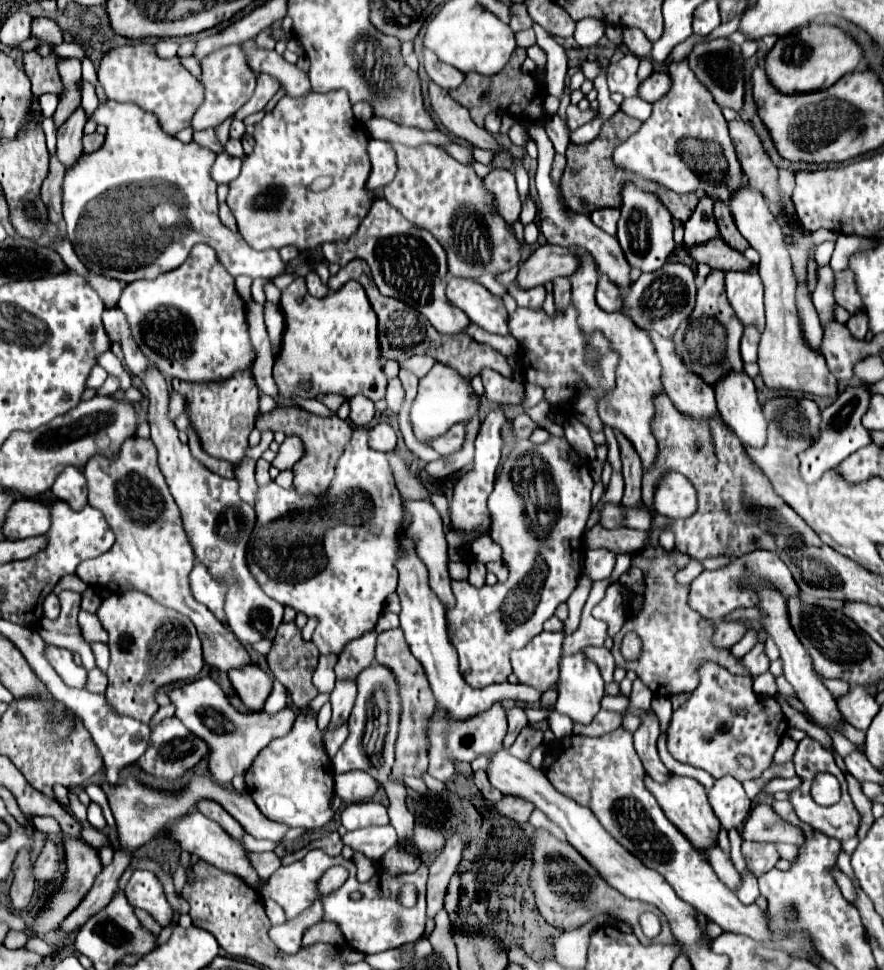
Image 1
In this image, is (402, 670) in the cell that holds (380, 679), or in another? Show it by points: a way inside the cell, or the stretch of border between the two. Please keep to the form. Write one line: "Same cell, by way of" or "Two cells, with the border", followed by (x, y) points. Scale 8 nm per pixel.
Two cells, with the border (376, 663), (391, 671), (395, 682), (398, 684), (400, 726), (394, 747), (394, 758)

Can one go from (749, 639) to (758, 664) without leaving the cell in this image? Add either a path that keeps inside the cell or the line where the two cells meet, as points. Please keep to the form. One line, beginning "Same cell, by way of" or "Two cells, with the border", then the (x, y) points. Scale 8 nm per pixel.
Two cells, with the border (740, 659), (743, 658), (745, 654), (748, 654), (753, 649), (753, 646), (755, 646), (755, 644), (758, 642)

